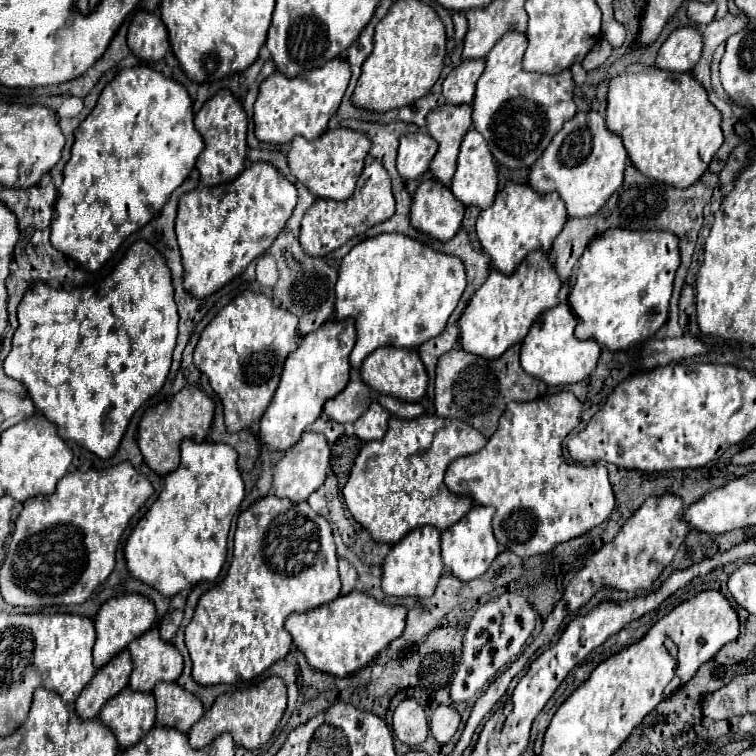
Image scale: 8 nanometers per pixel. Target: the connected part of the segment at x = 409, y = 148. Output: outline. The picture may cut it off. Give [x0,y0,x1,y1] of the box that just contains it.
[398,132,438,180]

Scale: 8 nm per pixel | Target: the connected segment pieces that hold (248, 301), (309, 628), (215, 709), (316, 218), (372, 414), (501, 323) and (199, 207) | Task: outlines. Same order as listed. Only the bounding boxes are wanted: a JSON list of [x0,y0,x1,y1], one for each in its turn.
[[194,290,300,432],[286,590,408,678],[188,676,286,750],[300,160,394,256],[354,402,390,440],[460,250,562,358],[176,162,296,298]]

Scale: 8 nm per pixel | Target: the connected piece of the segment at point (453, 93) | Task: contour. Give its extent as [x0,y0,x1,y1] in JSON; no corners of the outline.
[442,60,484,104]

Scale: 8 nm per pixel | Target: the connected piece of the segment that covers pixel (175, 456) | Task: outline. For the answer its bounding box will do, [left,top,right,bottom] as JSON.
[138,386,214,474]

